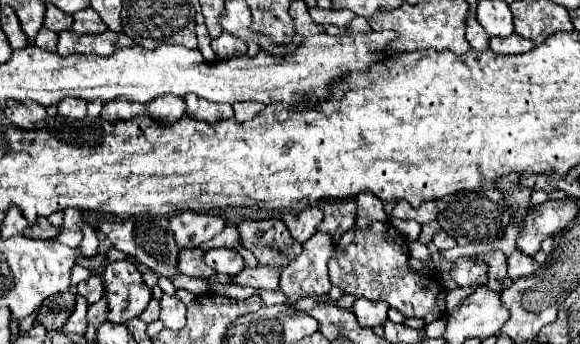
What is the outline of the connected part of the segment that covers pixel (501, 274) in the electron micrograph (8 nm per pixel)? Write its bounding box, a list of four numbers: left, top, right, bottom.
[477,252,507,292]

